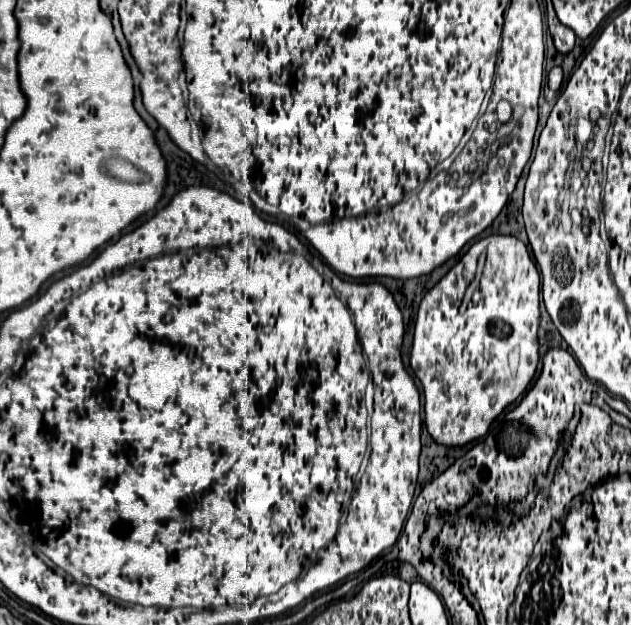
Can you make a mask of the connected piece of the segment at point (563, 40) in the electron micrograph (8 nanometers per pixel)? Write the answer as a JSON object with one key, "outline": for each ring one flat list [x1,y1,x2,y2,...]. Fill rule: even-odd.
{"outline":[[554,15,548,17,548,31,554,39,554,45,560,53,568,53,574,49,574,43,576,43,576,35,572,29,566,29,566,25,562,25]]}

